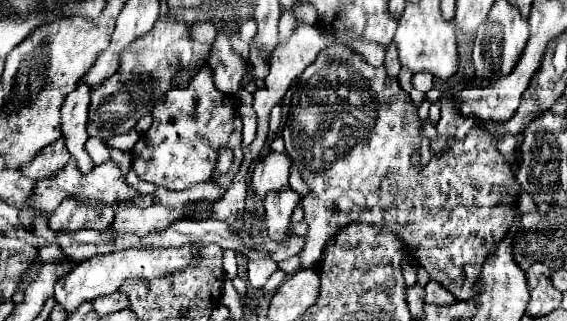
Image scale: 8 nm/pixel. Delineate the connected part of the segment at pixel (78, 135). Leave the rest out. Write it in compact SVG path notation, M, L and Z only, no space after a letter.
M79 83L79 87L67 95L61 107L61 131L65 139L67 151L73 155L77 169L81 175L87 175L93 169L93 161L85 151L87 135L87 107L89 107L89 91Z

